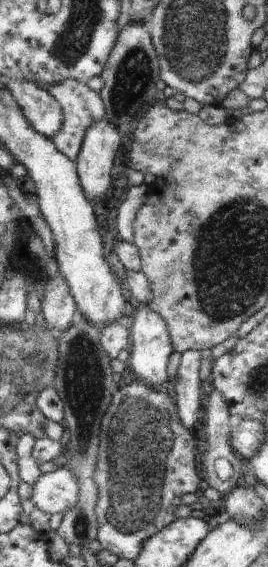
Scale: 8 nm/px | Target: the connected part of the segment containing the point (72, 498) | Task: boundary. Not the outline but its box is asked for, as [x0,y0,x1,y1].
[32,466,79,513]

